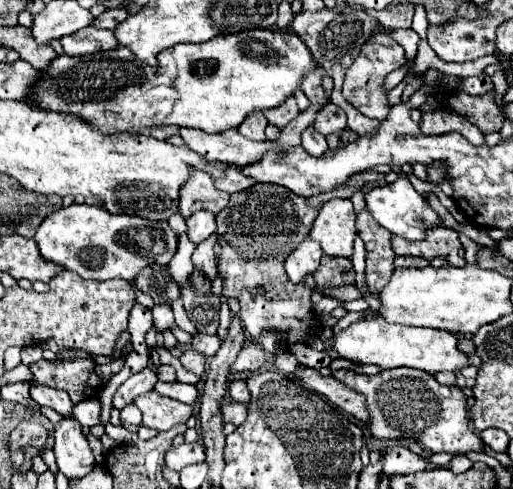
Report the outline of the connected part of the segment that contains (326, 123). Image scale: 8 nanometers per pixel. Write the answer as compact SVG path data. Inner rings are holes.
M332 101L316 115L314 121L314 129L320 131L322 135L330 135L330 133L342 133L346 129L346 113L342 107L334 105Z

